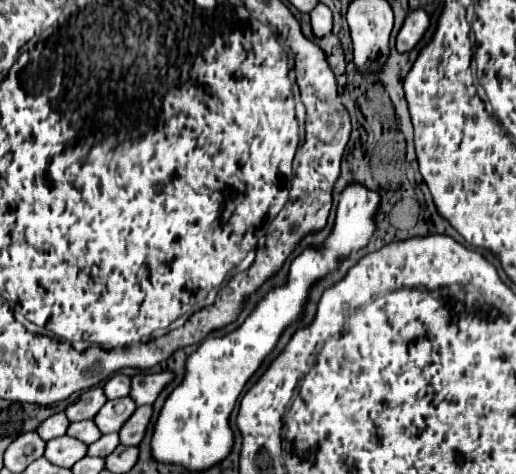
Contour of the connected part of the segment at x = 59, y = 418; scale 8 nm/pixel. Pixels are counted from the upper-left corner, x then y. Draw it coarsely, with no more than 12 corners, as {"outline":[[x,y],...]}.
{"outline":[[55,413],[35,429],[43,441],[65,435],[69,419]]}

